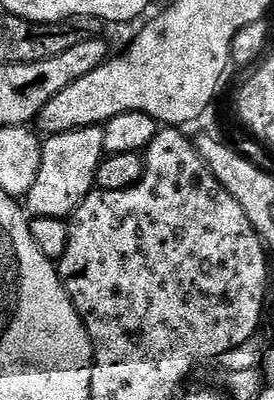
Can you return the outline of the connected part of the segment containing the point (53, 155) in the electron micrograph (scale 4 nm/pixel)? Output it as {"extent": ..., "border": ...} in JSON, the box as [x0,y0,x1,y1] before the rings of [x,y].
{"extent":[26,127,106,220],"border":[[[103,127],[79,128],[48,136],[40,149],[42,162],[38,166],[38,178],[34,178],[34,186],[30,186],[26,197],[27,211],[33,217],[64,220],[71,217],[80,203],[96,188],[98,166],[106,155]]]}

